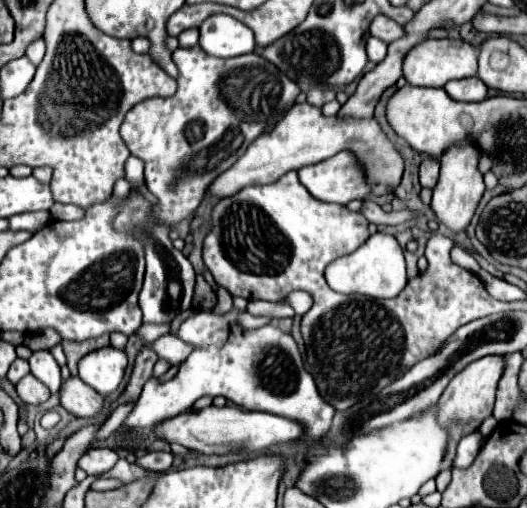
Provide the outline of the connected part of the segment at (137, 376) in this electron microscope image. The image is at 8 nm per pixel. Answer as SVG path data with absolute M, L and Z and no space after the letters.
M143 347L141 353L137 355L137 361L135 361L135 367L133 367L133 373L131 373L131 381L129 381L125 393L121 395L121 399L119 399L113 407L121 405L123 401L127 401L127 399L131 399L131 397L139 397L145 381L151 377L151 371L153 371L153 365L155 365L155 363L157 363L157 355L155 355L151 349Z

